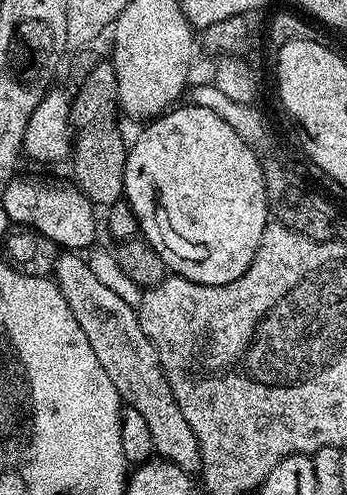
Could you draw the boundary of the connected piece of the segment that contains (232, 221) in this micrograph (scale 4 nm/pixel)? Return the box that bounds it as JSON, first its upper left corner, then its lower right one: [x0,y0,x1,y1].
[123,105,269,285]

